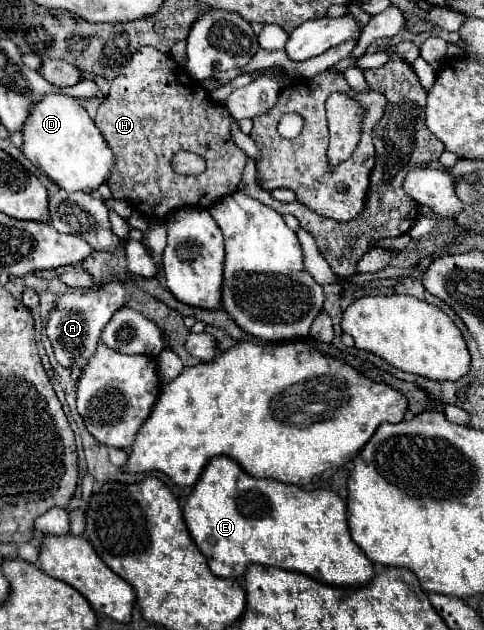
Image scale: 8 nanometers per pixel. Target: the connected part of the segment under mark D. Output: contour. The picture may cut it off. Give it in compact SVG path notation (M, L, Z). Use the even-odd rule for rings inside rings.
M48 93L42 101L30 107L26 125L22 125L22 153L30 163L42 169L48 179L58 183L68 193L88 193L98 189L100 183L108 179L114 165L114 155L88 111L78 103L78 99L60 93Z

